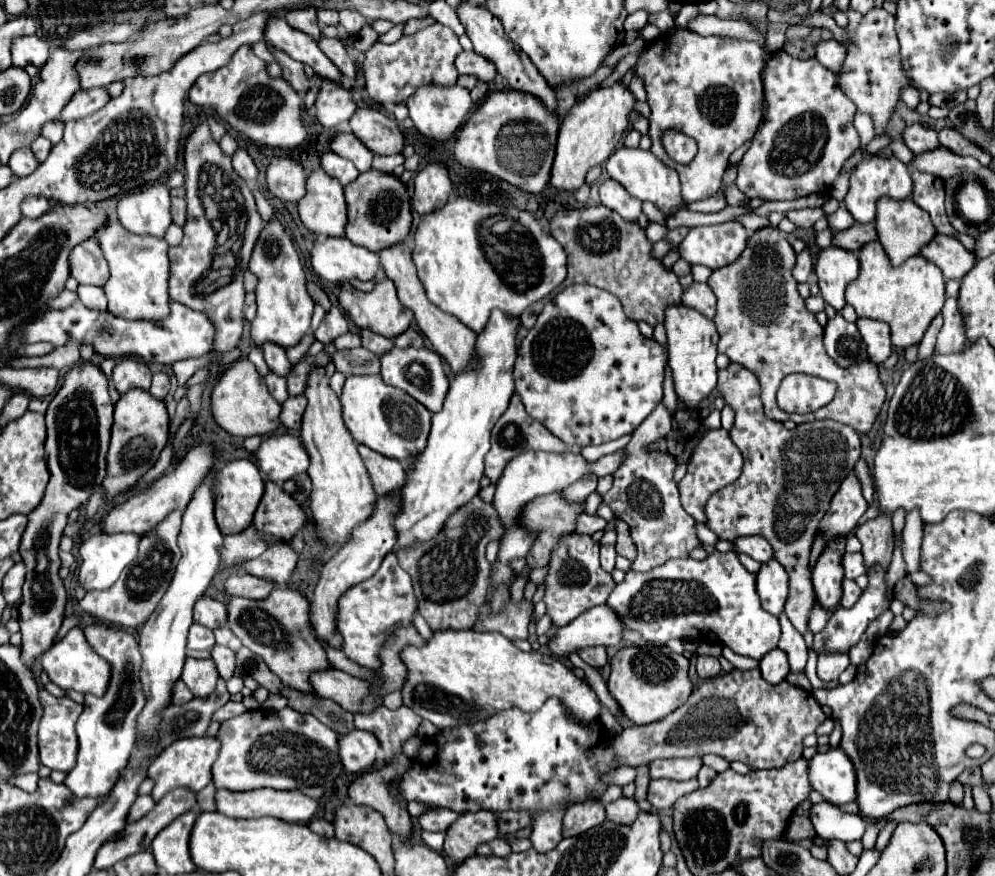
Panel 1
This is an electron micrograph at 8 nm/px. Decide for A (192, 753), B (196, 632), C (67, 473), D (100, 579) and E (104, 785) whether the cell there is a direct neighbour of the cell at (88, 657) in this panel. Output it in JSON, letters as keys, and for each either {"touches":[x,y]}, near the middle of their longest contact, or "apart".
{"A":"apart","B":"apart","C":{"touches":[50,646]},"D":"apart","E":{"touches":[100,657]}}

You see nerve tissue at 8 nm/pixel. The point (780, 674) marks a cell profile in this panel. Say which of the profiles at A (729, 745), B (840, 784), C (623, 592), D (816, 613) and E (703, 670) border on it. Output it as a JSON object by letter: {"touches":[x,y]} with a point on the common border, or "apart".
{"A":{"touches":[767,681]},"B":"apart","C":{"touches":[768,651]},"D":"apart","E":"apart"}

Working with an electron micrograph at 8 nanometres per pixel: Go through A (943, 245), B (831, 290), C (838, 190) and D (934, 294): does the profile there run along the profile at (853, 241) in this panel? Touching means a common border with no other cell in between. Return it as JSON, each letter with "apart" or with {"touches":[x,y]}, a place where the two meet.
{"A":"apart","B":{"touches":[844,248]},"C":"apart","D":{"touches":[866,243]}}

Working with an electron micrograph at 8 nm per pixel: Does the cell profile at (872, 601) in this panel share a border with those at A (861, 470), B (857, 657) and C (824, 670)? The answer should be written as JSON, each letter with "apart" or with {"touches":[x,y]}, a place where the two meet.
{"A":"apart","B":{"touches":[854,644]},"C":{"touches":[832,652]}}

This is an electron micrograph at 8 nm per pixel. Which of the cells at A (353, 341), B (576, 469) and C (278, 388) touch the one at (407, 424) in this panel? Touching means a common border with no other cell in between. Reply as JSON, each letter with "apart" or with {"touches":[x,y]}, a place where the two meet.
{"A":"apart","B":"apart","C":"apart"}

